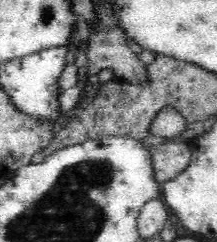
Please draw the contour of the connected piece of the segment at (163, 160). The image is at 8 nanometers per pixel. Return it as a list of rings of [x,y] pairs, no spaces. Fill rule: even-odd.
[[[188,142],[163,143],[150,149],[154,178],[158,183],[164,183],[175,178],[190,165],[192,152]]]

